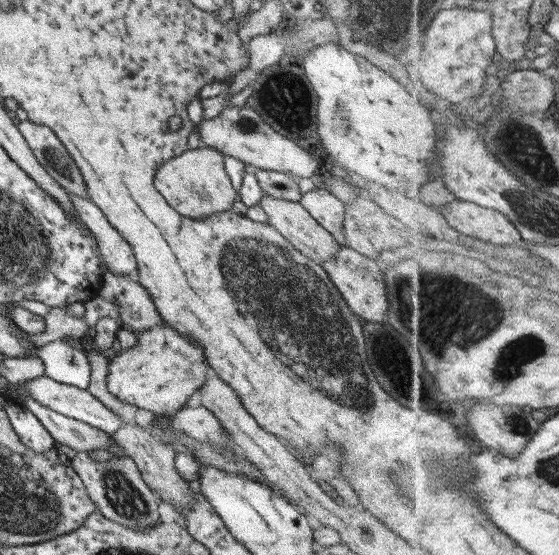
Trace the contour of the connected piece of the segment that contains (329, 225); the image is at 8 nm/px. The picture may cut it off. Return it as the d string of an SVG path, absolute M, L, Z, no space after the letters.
M316 188L302 194L299 203L316 222L332 234L340 246L347 245L342 228L346 209L343 201L324 188Z

